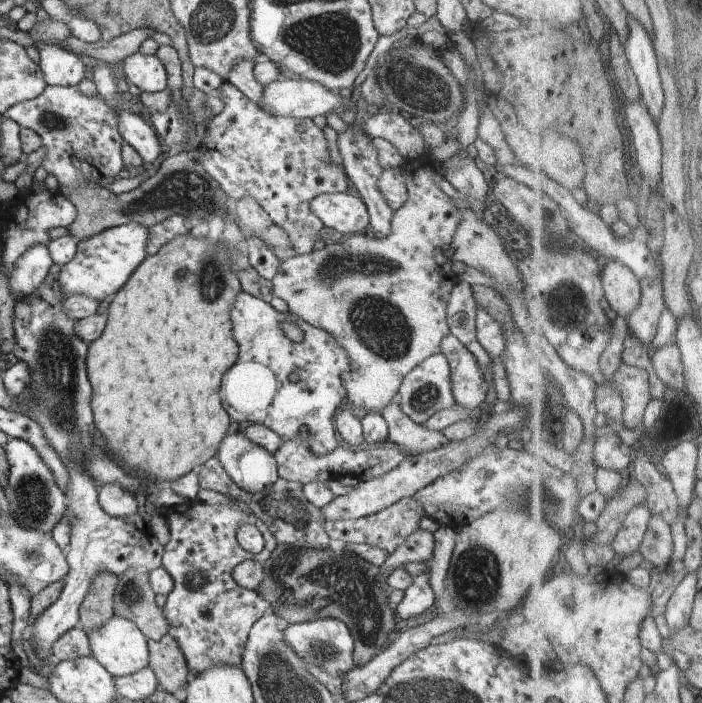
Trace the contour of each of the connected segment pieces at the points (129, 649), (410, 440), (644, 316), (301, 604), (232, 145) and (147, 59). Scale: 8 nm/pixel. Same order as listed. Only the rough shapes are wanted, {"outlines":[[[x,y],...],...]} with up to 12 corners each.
{"outlines":[[[114,615],[92,630],[92,657],[116,678],[148,667],[148,642]],[[398,398],[382,408],[388,439],[406,456],[449,443],[413,422]],[[664,278],[643,280],[642,305],[629,317],[632,335],[652,345],[669,305]],[[278,543],[257,592],[290,625],[336,618],[364,667],[396,630],[381,566]],[[227,81],[202,168],[310,253],[310,210],[344,193],[310,118],[269,115]],[[140,52],[124,60],[129,83],[164,91],[168,76],[158,56]]]}

